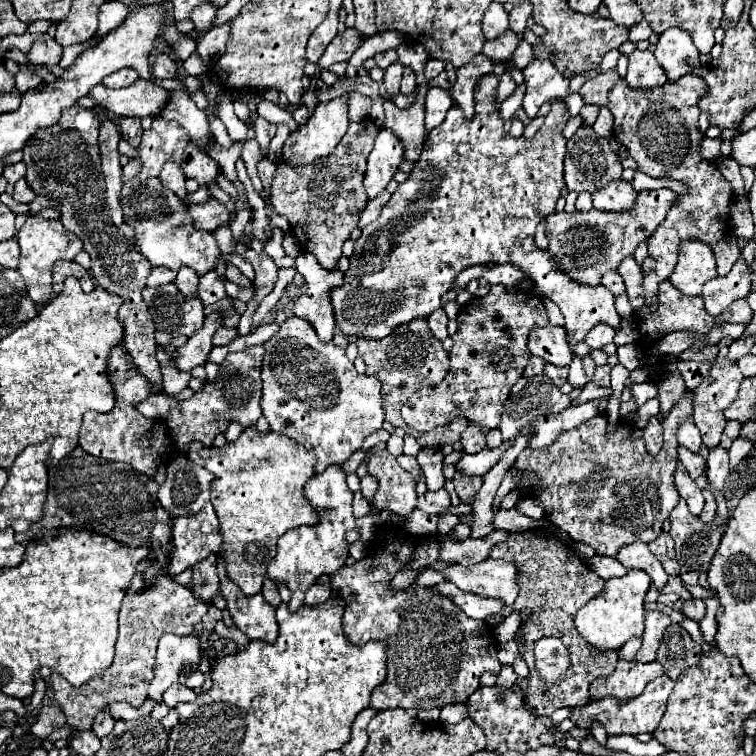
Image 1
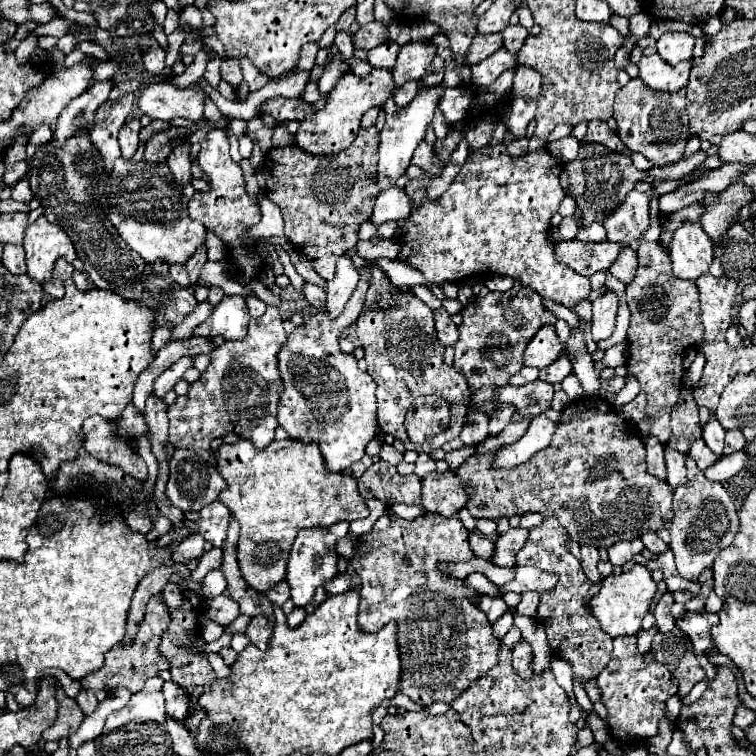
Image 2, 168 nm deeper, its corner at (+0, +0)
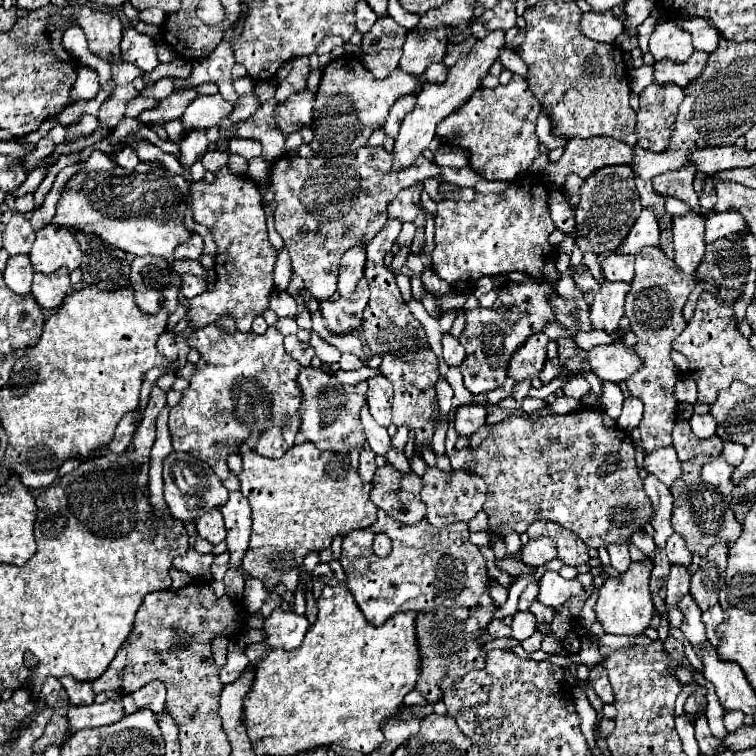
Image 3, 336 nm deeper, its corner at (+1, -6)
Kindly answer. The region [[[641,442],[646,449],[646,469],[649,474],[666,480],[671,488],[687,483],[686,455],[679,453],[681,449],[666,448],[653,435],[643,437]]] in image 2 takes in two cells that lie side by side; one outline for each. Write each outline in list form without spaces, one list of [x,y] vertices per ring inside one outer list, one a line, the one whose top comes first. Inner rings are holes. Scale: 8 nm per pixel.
[[[653,435],[641,440],[646,449],[646,469],[655,478],[666,480],[666,464],[664,459],[664,445]]]
[[[664,448],[664,459],[666,464],[666,483],[671,488],[676,488],[687,483],[686,455],[682,455],[681,449],[671,450]]]

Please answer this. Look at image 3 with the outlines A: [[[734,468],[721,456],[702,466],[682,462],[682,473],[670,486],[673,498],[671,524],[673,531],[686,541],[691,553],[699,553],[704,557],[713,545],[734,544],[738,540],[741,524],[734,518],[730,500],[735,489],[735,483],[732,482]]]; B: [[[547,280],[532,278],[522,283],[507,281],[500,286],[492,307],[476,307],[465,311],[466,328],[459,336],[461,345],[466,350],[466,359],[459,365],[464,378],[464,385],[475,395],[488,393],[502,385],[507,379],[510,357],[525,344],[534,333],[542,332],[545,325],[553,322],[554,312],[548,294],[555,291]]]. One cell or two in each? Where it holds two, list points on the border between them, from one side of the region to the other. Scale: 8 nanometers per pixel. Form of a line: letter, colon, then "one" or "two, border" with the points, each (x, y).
A: two, border (701, 466), (700, 477), (719, 492), (729, 497)
B: one

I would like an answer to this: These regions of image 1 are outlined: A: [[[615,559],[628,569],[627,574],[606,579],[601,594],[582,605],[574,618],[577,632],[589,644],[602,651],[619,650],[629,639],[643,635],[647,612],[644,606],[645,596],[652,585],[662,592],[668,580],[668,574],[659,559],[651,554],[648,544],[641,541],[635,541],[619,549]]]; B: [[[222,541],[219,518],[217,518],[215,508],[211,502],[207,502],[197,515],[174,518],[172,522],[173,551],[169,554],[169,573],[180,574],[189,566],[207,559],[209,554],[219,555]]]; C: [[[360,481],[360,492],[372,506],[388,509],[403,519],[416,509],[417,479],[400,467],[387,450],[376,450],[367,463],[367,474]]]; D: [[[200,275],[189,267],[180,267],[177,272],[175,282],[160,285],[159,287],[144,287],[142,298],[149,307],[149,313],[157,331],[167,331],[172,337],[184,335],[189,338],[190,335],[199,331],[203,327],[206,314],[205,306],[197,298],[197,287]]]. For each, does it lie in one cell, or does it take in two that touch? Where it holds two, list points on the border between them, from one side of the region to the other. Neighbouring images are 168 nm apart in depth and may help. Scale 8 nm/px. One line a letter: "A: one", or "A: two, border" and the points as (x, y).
A: two, border (628, 569), (639, 568), (644, 570), (650, 576), (652, 584)
B: one
C: two, border (367, 474), (377, 483), (370, 502)
D: two, border (173, 282), (185, 295), (195, 296)

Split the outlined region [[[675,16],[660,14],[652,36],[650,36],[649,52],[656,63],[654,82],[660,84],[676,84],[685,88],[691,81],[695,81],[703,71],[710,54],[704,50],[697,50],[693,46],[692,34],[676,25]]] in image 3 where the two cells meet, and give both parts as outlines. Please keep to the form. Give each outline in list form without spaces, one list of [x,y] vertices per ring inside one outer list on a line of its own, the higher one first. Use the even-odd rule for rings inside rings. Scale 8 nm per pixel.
[[[660,14],[652,36],[649,52],[656,62],[671,59],[684,63],[696,48],[693,46],[692,34],[676,25],[675,16]]]
[[[704,50],[693,51],[690,58],[684,63],[676,63],[671,59],[656,62],[654,82],[660,84],[676,84],[685,88],[691,81],[695,81],[703,71],[710,54]]]

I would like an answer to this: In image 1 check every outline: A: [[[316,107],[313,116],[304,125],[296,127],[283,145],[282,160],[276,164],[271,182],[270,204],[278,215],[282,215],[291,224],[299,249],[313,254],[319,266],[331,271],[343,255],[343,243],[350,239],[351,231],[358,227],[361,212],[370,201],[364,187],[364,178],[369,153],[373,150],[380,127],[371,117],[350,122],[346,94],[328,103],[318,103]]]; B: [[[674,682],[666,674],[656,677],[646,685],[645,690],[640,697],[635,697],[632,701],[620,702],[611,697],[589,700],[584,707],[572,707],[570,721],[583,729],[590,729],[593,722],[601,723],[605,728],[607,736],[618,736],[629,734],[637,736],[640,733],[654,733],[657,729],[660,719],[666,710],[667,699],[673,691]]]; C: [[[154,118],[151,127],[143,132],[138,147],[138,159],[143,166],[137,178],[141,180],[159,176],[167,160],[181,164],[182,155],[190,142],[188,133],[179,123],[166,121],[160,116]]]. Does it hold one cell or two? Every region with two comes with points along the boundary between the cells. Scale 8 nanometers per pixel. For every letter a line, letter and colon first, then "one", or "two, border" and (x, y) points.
A: two, border (350, 122), (346, 132), (329, 154), (297, 165), (282, 160)
B: one
C: one

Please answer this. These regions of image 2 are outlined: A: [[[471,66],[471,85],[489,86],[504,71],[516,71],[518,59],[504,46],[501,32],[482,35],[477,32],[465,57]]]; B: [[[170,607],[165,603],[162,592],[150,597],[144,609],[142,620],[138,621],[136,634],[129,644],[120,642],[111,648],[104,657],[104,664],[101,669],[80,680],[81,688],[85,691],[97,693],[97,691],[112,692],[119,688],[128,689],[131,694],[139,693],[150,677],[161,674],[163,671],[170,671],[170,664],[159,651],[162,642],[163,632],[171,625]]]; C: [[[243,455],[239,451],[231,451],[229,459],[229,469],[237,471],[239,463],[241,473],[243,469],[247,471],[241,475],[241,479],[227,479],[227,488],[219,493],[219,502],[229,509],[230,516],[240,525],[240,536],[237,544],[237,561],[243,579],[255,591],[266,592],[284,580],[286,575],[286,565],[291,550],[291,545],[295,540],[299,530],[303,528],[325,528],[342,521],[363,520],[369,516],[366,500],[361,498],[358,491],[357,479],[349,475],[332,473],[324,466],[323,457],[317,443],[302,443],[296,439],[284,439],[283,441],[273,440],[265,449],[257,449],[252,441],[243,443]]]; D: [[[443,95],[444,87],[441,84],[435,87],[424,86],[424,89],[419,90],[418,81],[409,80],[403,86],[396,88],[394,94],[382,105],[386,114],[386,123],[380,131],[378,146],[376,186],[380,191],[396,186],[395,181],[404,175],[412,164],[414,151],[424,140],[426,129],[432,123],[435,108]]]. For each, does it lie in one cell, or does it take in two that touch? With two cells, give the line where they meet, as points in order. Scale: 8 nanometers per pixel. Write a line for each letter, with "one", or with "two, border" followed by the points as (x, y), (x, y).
A: two, border (503, 46), (487, 56), (471, 66)
B: one
C: one
D: two, border (419, 90), (405, 106), (399, 106), (392, 99), (393, 95)

